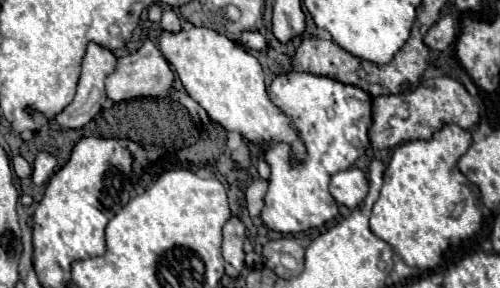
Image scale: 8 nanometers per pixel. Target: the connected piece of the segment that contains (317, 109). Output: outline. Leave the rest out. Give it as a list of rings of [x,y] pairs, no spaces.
[[[289,72],[289,74],[277,76],[269,88],[269,96],[271,96],[271,102],[283,114],[287,114],[291,118],[301,142],[305,144],[305,160],[301,160],[301,162],[291,160],[291,146],[283,144],[283,142],[267,148],[265,162],[271,168],[271,178],[269,178],[267,194],[263,198],[265,206],[261,210],[261,218],[269,228],[273,228],[277,232],[297,234],[297,232],[321,226],[337,216],[339,206],[329,192],[329,180],[333,174],[351,168],[355,164],[355,160],[361,154],[365,154],[365,150],[369,146],[367,132],[369,132],[369,126],[373,122],[371,120],[373,98],[361,88],[353,88],[351,84],[341,84],[333,78],[317,76],[317,74],[309,74],[309,72]]]

